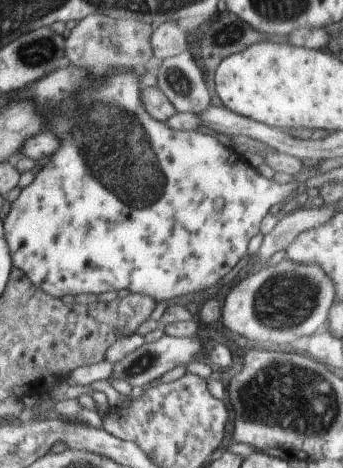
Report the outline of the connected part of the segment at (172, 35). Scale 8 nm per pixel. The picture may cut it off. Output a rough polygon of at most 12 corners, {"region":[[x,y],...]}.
{"region":[[176,22],[154,28],[153,55],[164,60],[187,50]]}

